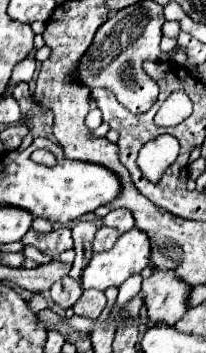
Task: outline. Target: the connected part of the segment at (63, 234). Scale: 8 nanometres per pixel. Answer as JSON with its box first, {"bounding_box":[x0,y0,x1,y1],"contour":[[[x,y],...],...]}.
{"bounding_box":[23,226,73,258],"contour":[[[67,226],[55,228],[47,234],[37,234],[33,230],[29,230],[23,240],[23,244],[31,244],[35,246],[39,252],[51,256],[51,258],[59,258],[61,252],[65,252],[67,248],[73,248],[73,238],[71,238],[71,230]]]}

